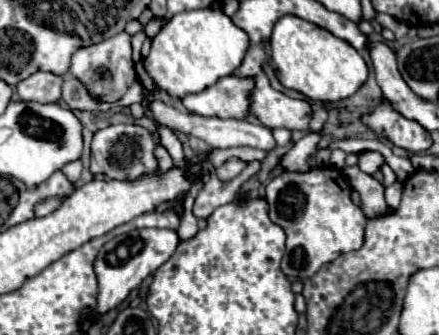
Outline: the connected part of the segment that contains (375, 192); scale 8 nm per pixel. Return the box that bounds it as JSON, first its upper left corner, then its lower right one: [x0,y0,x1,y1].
[344,166,388,218]

